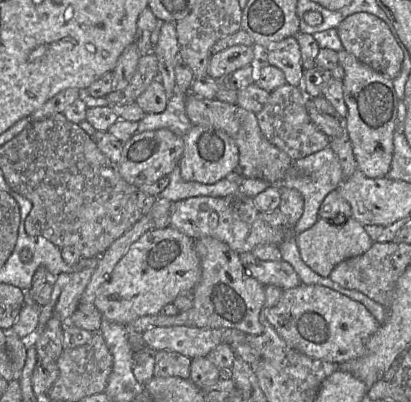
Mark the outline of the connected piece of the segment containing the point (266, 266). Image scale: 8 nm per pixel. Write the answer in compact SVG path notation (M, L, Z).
M252 252L239 254L239 257L249 275L264 286L275 285L287 290L301 284L298 274L286 261L263 261Z

